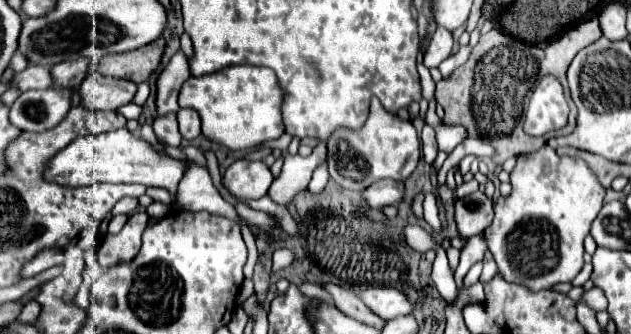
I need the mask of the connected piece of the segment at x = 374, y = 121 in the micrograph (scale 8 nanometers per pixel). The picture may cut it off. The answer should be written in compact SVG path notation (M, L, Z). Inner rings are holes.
M371 98L371 112L361 130L335 130L327 140L327 166L329 176L345 188L363 190L377 180L393 178L405 182L417 168L421 158L419 136L411 120L401 120L397 114L389 114L377 98Z

